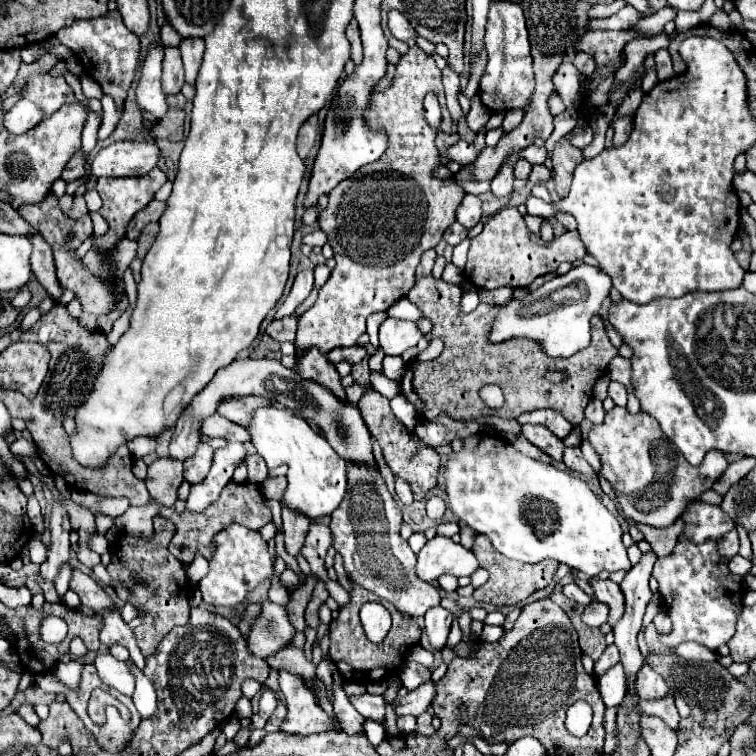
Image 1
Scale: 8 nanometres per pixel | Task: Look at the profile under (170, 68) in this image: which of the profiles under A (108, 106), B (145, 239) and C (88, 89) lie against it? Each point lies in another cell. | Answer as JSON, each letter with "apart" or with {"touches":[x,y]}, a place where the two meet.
{"A":"apart","B":"apart","C":"apart"}

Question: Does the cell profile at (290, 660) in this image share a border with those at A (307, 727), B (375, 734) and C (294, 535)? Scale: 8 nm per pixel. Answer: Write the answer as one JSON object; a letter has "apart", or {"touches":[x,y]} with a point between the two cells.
{"A":{"touches":[299,678]},"B":"apart","C":"apart"}

